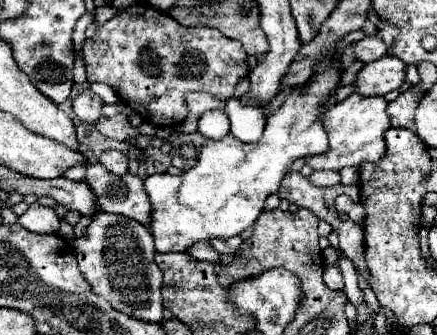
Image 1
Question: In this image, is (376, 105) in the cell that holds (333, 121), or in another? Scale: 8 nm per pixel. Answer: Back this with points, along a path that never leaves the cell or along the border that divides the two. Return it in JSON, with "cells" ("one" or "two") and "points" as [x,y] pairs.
{"cells":"one","points":[[338,115],[358,118]]}

